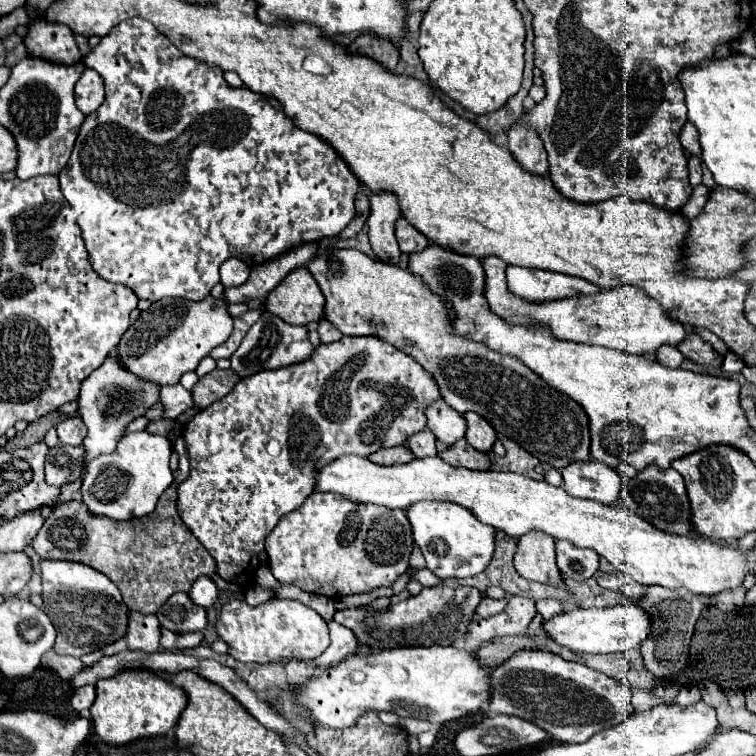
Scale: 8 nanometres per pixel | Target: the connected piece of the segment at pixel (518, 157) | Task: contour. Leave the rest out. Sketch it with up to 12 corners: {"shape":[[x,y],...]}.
{"shape":[[528,126],[508,130],[508,150],[530,174],[548,176],[546,150]]}

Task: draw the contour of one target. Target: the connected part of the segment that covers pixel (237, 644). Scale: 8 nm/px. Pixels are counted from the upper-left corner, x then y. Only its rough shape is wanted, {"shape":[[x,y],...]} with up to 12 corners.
{"shape":[[298,600],[222,606],[240,662],[318,658],[328,622]]}

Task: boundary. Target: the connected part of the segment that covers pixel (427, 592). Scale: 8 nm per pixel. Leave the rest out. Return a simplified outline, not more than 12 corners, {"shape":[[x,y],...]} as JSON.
{"shape":[[424,588],[374,612],[338,610],[334,622],[374,650],[454,644],[482,594]]}

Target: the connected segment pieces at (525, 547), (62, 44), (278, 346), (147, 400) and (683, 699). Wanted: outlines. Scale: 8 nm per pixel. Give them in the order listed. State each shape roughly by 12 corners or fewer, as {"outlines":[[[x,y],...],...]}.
{"outlines":[[[518,538],[514,568],[526,580],[564,584],[554,538]],[[32,22],[28,54],[78,64],[82,54],[64,24]],[[268,310],[230,362],[240,378],[302,362],[306,326]],[[110,354],[82,382],[84,468],[160,402]],[[695,685],[680,689],[675,703],[690,706],[701,699]]]}

